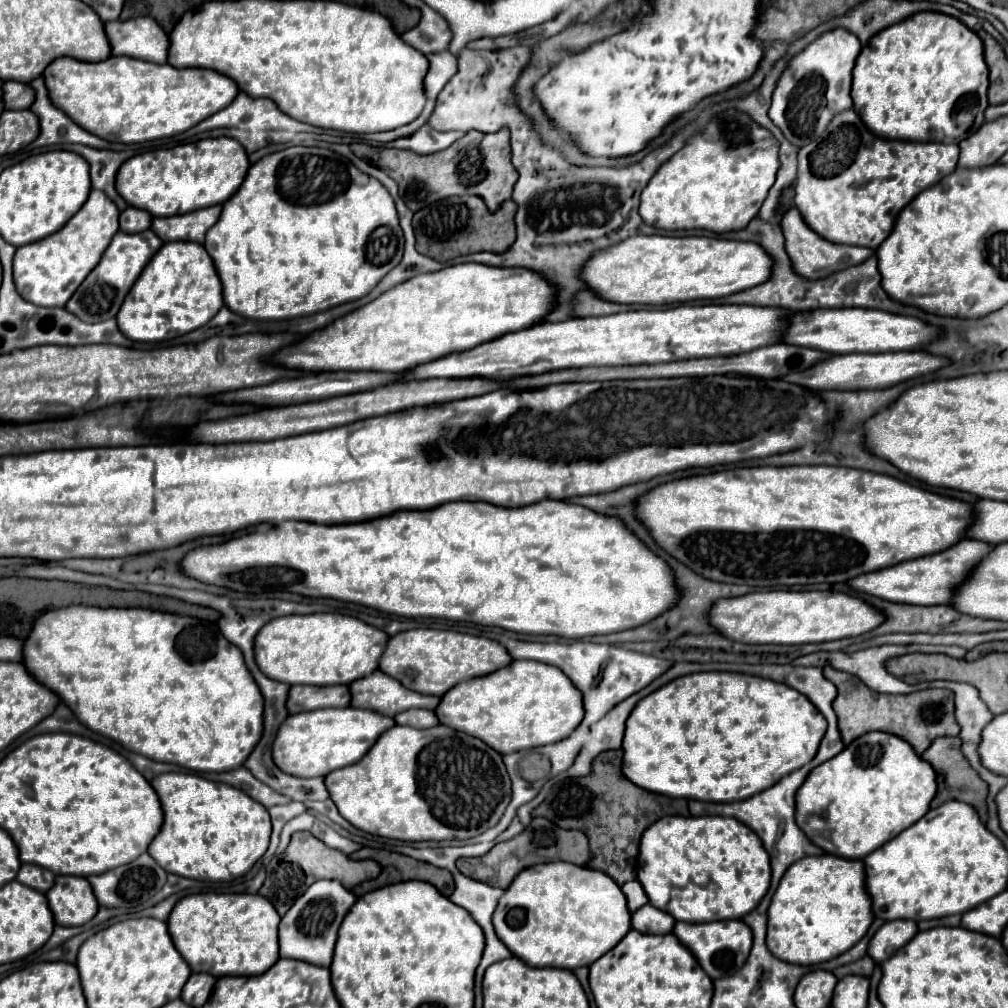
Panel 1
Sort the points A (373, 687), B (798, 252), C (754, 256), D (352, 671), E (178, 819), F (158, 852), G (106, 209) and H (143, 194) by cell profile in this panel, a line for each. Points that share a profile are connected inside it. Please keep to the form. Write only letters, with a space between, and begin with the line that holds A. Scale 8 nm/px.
A
B
C
D
E F
G
H

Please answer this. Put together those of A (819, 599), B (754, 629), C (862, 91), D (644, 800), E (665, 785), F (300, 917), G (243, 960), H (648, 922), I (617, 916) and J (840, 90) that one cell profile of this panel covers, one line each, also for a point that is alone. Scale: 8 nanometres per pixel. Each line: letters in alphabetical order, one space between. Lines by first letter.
A B
C
D
E
F
G
H
I
J

